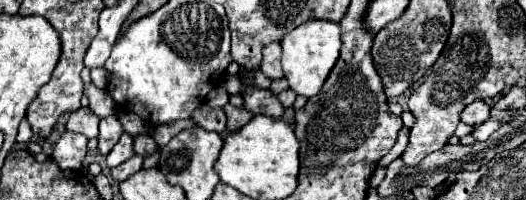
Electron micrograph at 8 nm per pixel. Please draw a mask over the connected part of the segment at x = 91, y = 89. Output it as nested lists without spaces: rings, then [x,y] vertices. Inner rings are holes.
[[[84,67],[82,69],[82,79],[86,85],[84,95],[90,99],[90,109],[98,115],[98,117],[106,117],[106,115],[114,115],[116,113],[116,103],[108,93],[102,93],[102,89],[96,89],[90,81],[90,69]]]

